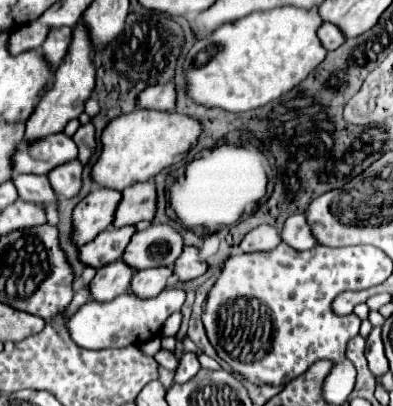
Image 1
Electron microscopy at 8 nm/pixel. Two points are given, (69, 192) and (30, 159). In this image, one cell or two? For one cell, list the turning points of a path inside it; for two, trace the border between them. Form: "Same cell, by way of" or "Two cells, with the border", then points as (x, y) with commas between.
Two cells, with the border (48, 176), (50, 173), (52, 173), (54, 169), (57, 169), (58, 167), (67, 164), (67, 162), (76, 161), (76, 159), (78, 159)

